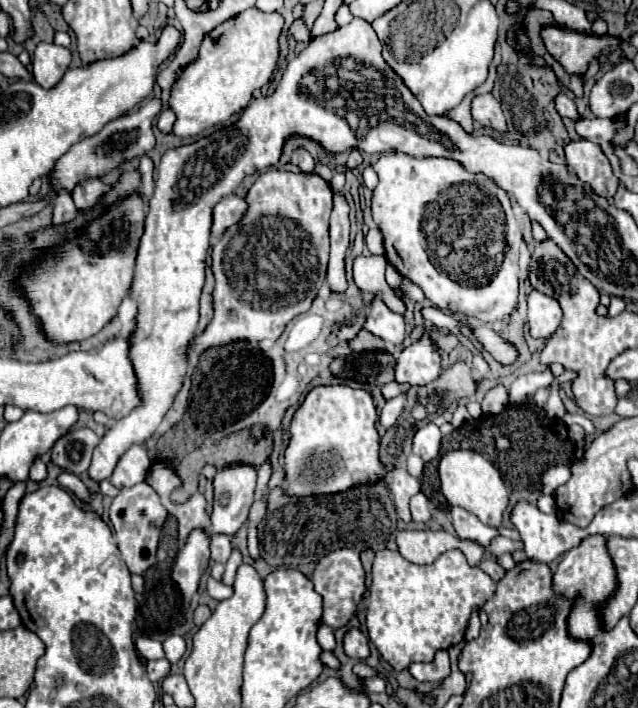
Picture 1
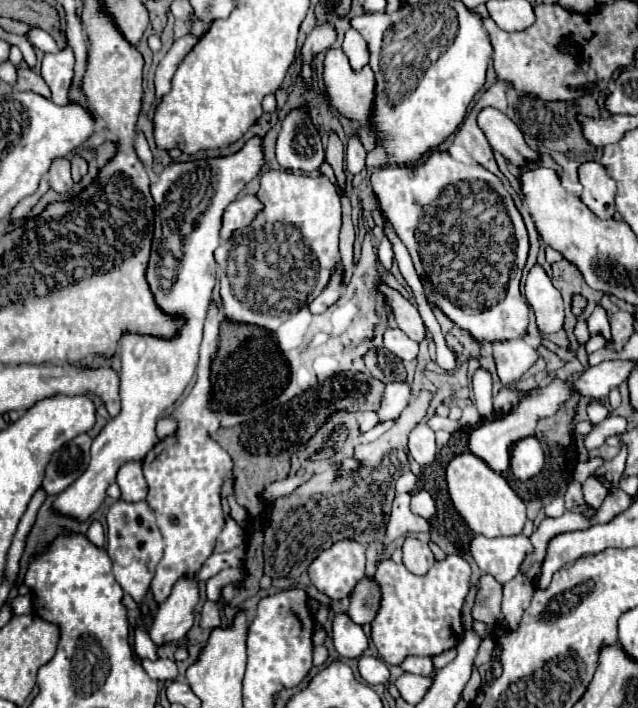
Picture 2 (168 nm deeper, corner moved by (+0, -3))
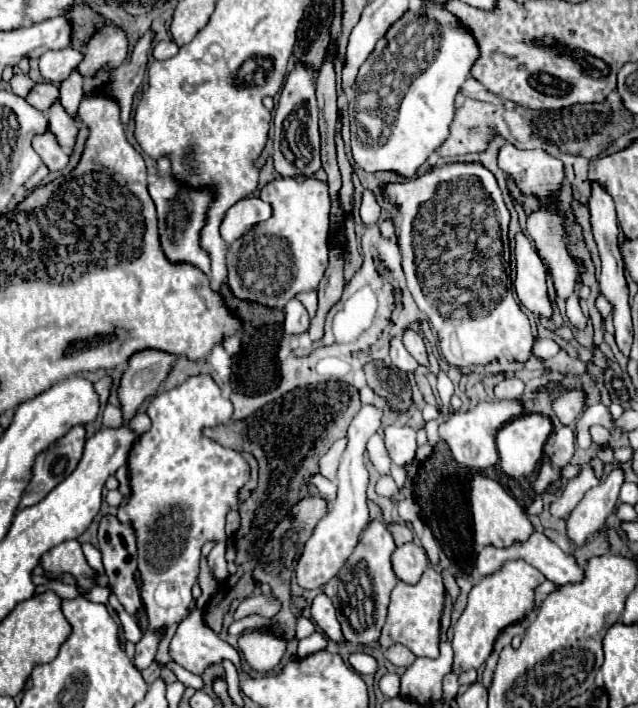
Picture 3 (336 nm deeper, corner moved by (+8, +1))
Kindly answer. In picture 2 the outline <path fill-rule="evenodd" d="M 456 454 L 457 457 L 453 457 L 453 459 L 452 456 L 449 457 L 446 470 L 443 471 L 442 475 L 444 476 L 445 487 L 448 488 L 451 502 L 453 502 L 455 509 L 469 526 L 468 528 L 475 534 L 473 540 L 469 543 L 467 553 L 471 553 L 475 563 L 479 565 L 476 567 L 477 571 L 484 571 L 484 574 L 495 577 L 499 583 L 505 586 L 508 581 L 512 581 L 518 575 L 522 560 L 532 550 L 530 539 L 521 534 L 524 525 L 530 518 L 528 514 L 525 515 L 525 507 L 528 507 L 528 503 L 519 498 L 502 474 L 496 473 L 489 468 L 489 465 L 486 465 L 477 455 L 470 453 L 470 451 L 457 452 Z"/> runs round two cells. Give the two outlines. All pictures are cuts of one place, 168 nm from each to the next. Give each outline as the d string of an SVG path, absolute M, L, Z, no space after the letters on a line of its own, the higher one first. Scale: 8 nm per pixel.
M470 451L459 453L457 457L449 457L446 470L442 475L445 487L448 488L449 498L459 512L462 519L474 534L484 537L502 537L519 535L528 520L525 515L525 507L528 503L520 499L517 493L511 489L502 474L496 473L489 468L482 459L479 459Z
M475 534L473 540L469 543L467 553L471 553L473 559L475 559L475 563L479 565L476 567L477 571L484 571L484 574L495 577L499 583L505 586L508 581L512 581L518 575L522 560L524 560L526 554L531 552L531 550L530 539L523 534L495 538Z

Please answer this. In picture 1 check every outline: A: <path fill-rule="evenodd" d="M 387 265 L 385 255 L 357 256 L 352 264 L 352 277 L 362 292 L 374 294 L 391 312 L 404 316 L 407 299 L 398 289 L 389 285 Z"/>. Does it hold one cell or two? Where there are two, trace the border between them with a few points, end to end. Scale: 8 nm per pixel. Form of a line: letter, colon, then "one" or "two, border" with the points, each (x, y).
A: one

